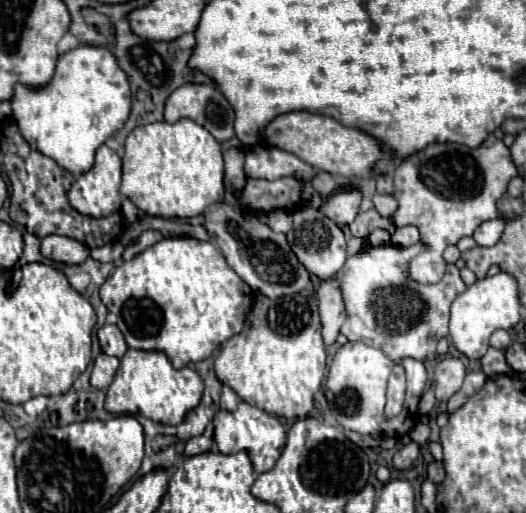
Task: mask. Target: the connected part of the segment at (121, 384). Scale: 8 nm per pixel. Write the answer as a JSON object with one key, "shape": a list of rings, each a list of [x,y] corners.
{"shape":[[[128,349],[120,361],[116,377],[106,393],[106,411],[114,415],[144,415],[164,425],[178,425],[186,413],[198,407],[204,383],[192,367],[174,369],[168,357],[160,351],[136,351]]]}

